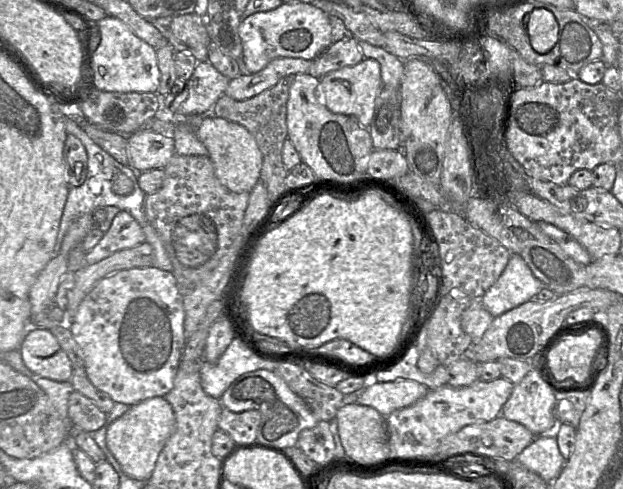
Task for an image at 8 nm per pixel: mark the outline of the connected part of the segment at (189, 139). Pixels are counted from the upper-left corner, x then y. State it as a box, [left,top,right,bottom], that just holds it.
[171,115,208,156]

